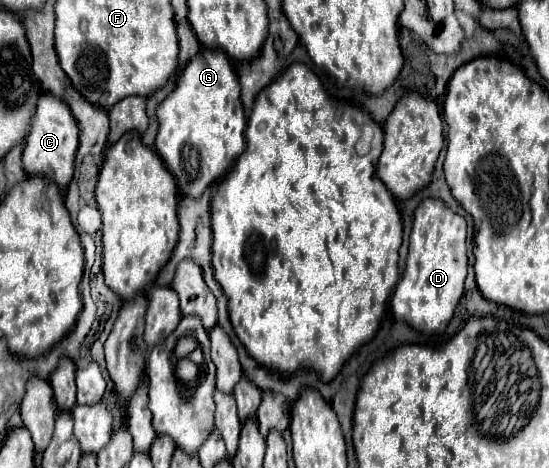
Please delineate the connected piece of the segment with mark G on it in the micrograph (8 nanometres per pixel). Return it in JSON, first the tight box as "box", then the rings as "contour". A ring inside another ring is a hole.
{"box":[155,49,245,197],"contour":[[[201,49],[201,55],[185,67],[185,71],[179,73],[175,89],[167,95],[167,99],[157,107],[157,121],[159,131],[155,139],[155,149],[165,161],[167,169],[177,179],[181,195],[199,197],[211,183],[221,179],[237,161],[237,157],[245,151],[245,113],[239,99],[239,83],[235,69],[229,63],[227,55],[221,55],[221,51],[207,51]]]}

